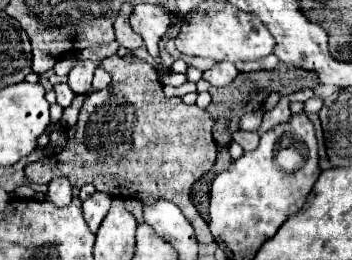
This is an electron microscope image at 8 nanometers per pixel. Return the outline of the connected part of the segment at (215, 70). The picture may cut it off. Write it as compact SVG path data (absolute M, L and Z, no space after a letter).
M218 63L212 69L204 71L204 79L210 81L214 87L230 85L236 75L238 75L238 69L234 67L234 63Z

